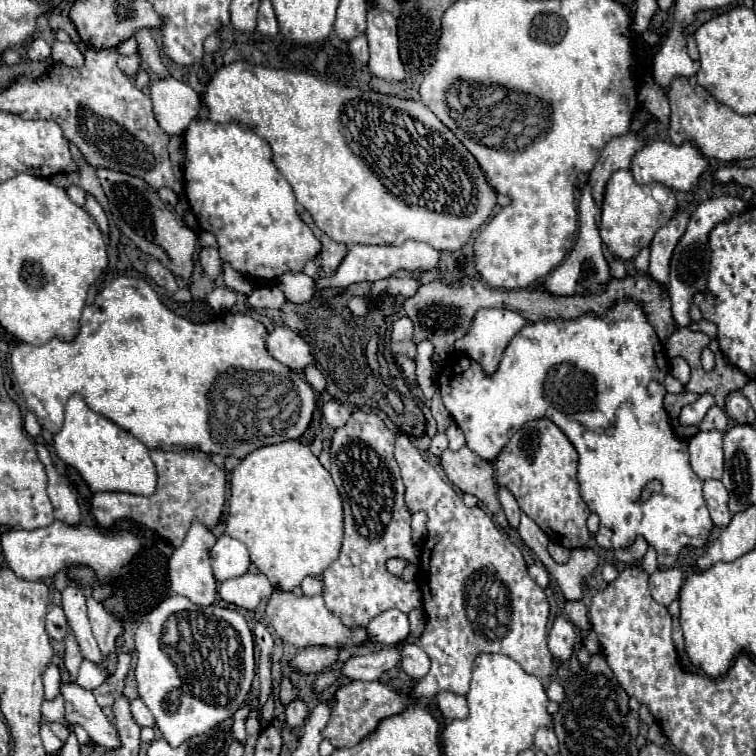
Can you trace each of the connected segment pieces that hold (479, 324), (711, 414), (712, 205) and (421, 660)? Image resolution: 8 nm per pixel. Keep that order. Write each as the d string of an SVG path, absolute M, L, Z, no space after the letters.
M481 309L475 313L469 331L457 339L455 343L455 351L463 353L475 361L479 361L485 369L485 373L493 373L497 369L497 363L501 361L501 355L505 351L505 347L509 345L509 341L521 331L521 327L525 327L529 321L525 317L521 317L519 313L513 313L509 309Z
M713 405L713 407L707 411L707 415L703 417L703 421L701 421L699 429L701 429L701 431L711 431L711 429L725 431L725 429L727 429L727 425L729 425L729 417L725 415L725 411L723 411L721 407Z
M717 197L709 199L697 205L697 209L689 217L689 225L681 241L677 243L671 259L671 273L669 273L669 299L673 307L673 317L677 319L679 327L687 327L691 323L689 309L693 305L693 297L697 293L703 293L707 289L707 277L709 277L709 261L711 261L711 247L709 247L709 233L715 225L741 215L747 209L743 199L737 197Z
M405 645L401 653L401 669L411 677L411 679L421 679L429 671L429 657L427 653L417 645Z

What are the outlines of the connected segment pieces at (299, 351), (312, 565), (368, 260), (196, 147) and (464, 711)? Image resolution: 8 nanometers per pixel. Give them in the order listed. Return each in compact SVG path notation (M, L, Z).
M275 327L269 333L267 347L269 347L269 353L277 361L281 361L283 365L287 365L293 371L303 371L305 367L313 365L313 355L311 355L309 343L287 327Z
M301 441L265 445L249 453L231 473L231 499L227 529L229 537L247 545L251 561L279 591L293 591L307 575L321 575L337 557L343 541L343 505L331 473Z
M407 241L399 247L395 245L351 245L339 269L335 271L335 275L329 277L327 285L347 287L359 281L373 283L377 279L387 279L395 275L397 271L429 271L429 269L437 269L437 265L439 265L439 253L431 245L421 243L421 241Z
M195 119L185 135L185 169L183 169L183 175L185 175L185 195L187 195L187 201L199 221L199 227L203 231L209 231L217 237L219 241L219 255L223 261L229 261L233 269L237 269L239 273L245 273L245 275L251 275L255 279L267 279L267 281L273 281L277 279L277 275L285 273L285 271L291 271L291 273L299 273L303 271L303 265L311 259L317 257L317 251L321 251L321 243L317 243L315 235L311 233L311 229L301 221L301 217L297 215L297 209L295 209L295 195L293 195L293 189L291 185L281 177L281 173L277 171L275 163L273 163L273 153L271 153L271 145L259 137L255 131L239 125L239 123L215 123L215 121L209 121L209 119Z
M443 691L437 695L437 705L445 719L465 719L469 715L467 699L449 691Z

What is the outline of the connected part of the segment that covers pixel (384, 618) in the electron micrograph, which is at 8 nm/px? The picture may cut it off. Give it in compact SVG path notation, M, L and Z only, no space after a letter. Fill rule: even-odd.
M387 609L371 619L371 623L367 625L367 633L369 643L395 645L409 635L409 619L399 609Z

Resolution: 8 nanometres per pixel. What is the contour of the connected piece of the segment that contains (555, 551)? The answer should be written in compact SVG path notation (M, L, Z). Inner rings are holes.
M551 543L551 545L549 545L549 553L551 553L551 557L553 557L557 563L567 563L569 557L571 557L571 551L569 551L567 547L557 545L557 543Z

